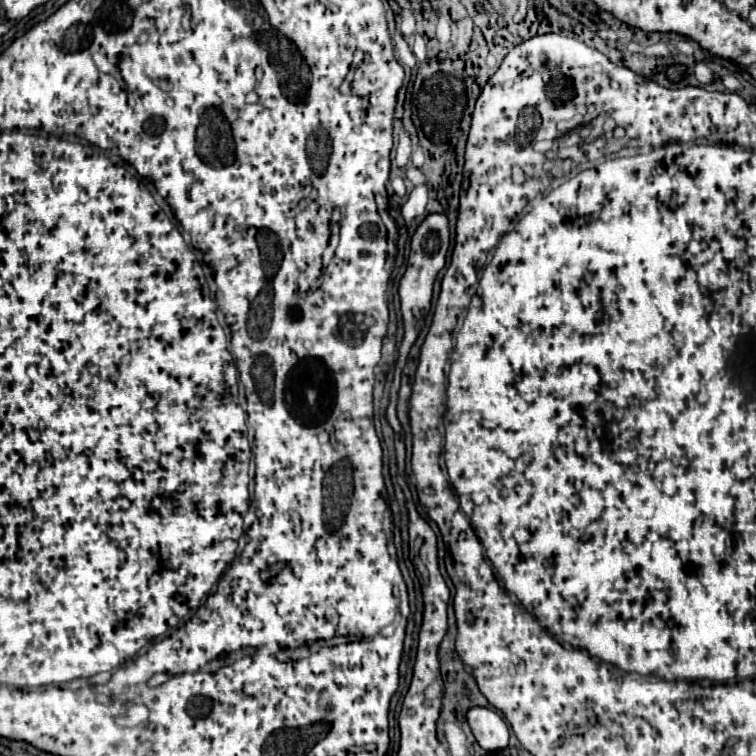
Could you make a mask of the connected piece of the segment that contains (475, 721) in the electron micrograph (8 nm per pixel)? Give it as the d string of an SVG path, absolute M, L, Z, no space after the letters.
M471 707L467 711L467 723L477 737L477 743L485 751L501 751L507 747L509 729L505 719L491 709L485 707Z

